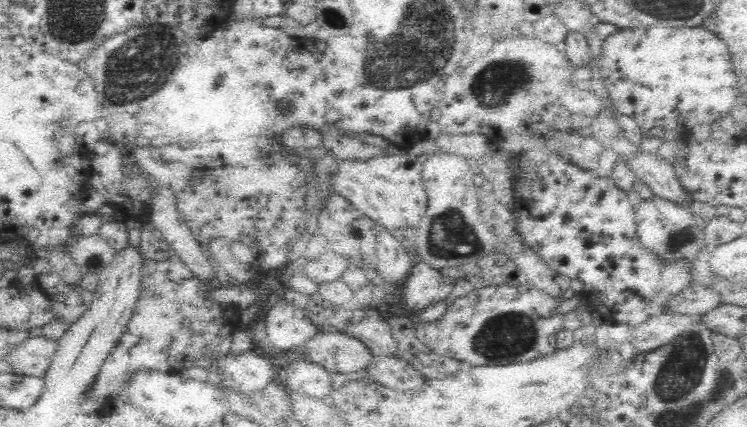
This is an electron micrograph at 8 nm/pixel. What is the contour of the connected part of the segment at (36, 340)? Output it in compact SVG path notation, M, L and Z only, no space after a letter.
M28 336L16 347L7 350L4 360L10 372L20 376L43 377L59 346L56 341L48 341L41 336Z

